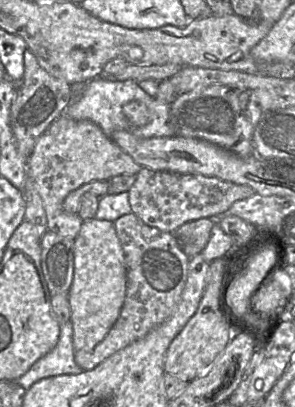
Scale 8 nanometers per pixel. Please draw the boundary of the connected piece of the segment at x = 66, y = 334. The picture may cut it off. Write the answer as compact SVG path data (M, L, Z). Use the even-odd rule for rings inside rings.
M70 322L60 325L55 347L38 361L16 382L25 390L39 380L65 374L79 374L82 370L75 362L73 330Z

